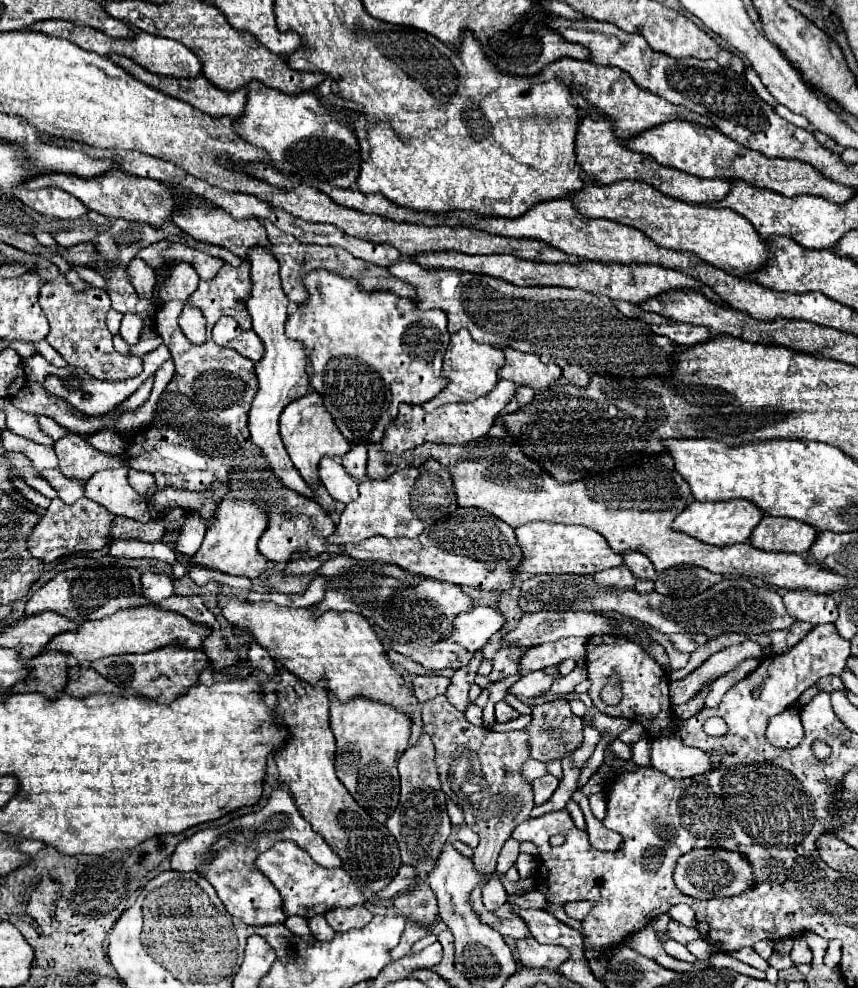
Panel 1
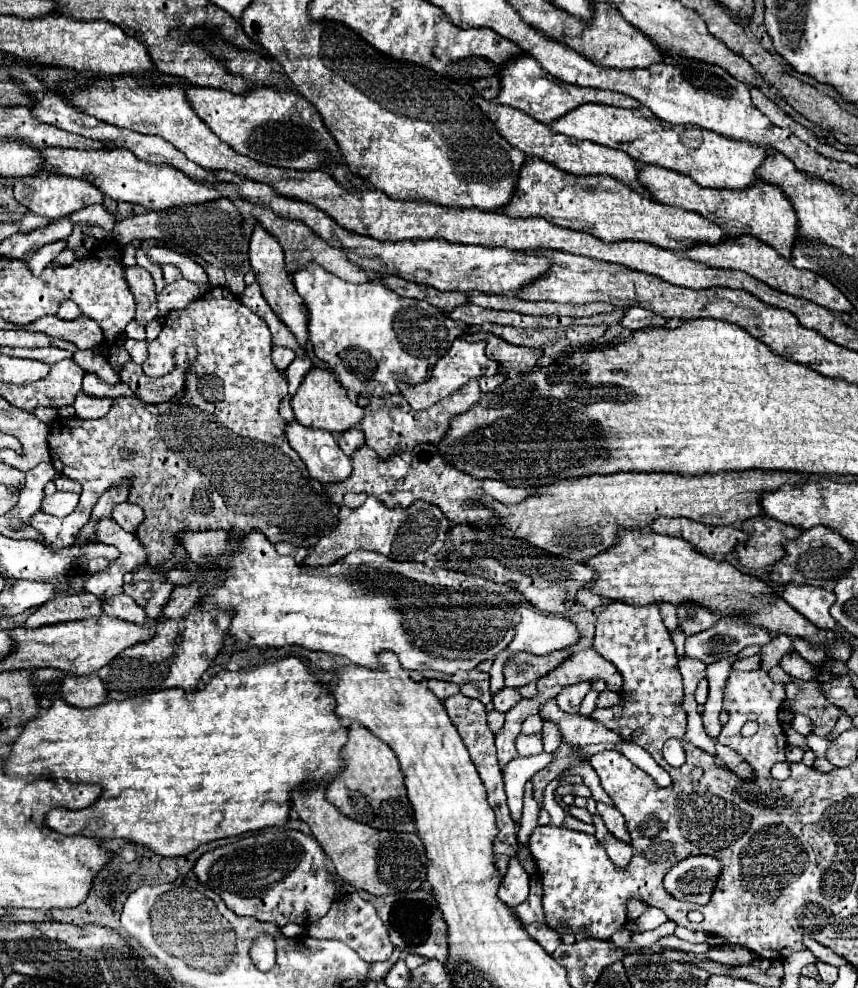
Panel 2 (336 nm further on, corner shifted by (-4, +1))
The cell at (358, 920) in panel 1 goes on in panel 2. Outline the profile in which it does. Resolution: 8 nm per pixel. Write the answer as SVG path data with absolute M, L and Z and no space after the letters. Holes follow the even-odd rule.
M355 891L339 897L331 905L329 913L323 919L309 925L307 935L315 937L315 939L339 939L339 941L347 943L353 951L357 951L357 955L367 963L387 961L393 953L393 945L387 937L387 929L383 929L383 923L379 921L379 915L375 913L375 907L371 903L367 903L365 899L361 899L361 895L355 893Z

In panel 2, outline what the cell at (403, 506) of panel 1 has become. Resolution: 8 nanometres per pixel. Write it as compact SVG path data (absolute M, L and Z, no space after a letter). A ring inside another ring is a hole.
M369 497L359 509L351 511L349 517L345 517L335 527L335 531L331 531L331 535L323 537L309 551L303 563L309 567L327 567L357 549L375 551L391 557L393 561L425 563L429 557L435 557L439 553L439 549L445 543L449 527L451 523L447 521L447 517L443 517L441 509L435 509L425 501L415 501L415 505L407 509L387 509L383 507L383 503L375 501L375 497Z

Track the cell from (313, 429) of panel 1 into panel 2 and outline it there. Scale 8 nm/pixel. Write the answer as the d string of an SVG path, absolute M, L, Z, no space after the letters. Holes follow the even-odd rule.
M313 367L305 375L305 379L301 381L301 387L291 399L291 407L293 407L295 419L301 425L311 429L325 429L331 433L343 433L353 425L357 425L363 417L363 409L347 397L347 391L337 383L335 375L329 369L319 369L319 367Z

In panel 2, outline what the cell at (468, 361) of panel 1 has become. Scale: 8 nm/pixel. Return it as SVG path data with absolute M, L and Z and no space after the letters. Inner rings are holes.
M455 339L451 349L447 351L445 357L441 357L435 367L431 377L425 383L419 385L399 385L399 393L405 397L405 401L411 405L411 409L415 411L423 411L427 407L431 407L433 403L449 397L449 393L457 391L459 387L463 387L469 379L479 379L483 375L495 375L499 371L499 365L495 361L491 361L485 355L485 341L477 341L477 343L469 343L463 339Z

